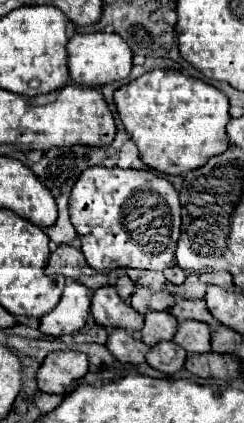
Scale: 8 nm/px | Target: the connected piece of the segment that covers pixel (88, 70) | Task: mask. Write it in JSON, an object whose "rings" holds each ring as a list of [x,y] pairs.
{"rings":[[[93,32],[93,34],[75,34],[67,42],[67,68],[73,84],[77,86],[105,86],[115,80],[123,80],[129,76],[133,62],[133,54],[125,40],[119,34],[105,34],[105,32]]]}

